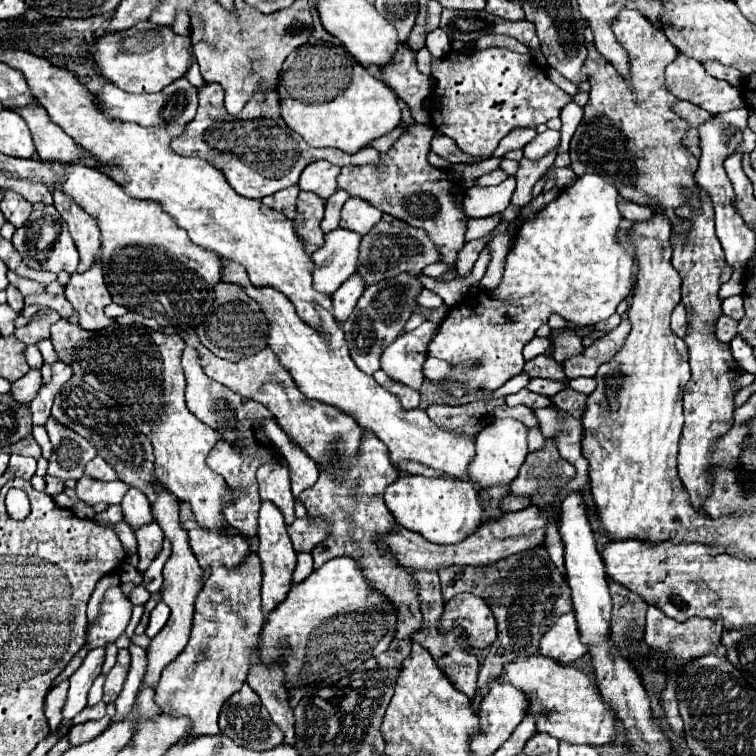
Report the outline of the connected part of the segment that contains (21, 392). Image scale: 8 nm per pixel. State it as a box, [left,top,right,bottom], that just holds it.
[11,370,41,406]

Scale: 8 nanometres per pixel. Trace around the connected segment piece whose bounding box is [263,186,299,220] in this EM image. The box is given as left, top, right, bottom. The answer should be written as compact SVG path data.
M293 186L293 188L285 188L285 190L279 190L279 192L263 198L263 202L267 202L267 206L273 210L283 212L291 220L295 216L297 194L299 194L299 186Z

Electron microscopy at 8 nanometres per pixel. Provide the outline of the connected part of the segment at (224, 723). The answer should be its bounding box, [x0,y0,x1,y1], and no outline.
[219,682,283,750]

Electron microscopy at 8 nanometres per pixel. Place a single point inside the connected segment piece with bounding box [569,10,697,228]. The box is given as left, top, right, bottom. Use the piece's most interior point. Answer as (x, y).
(630, 135)

